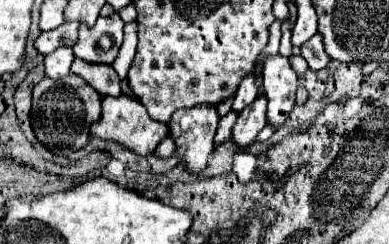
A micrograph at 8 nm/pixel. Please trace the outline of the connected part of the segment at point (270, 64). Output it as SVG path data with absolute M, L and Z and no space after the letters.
M271 56L263 64L263 84L267 96L267 124L279 130L295 108L295 90L299 86L297 74L289 66L289 58Z

